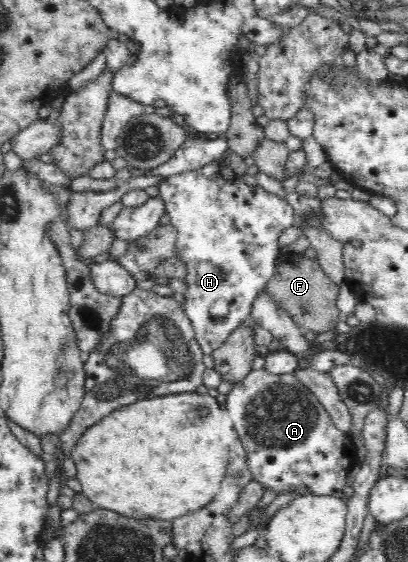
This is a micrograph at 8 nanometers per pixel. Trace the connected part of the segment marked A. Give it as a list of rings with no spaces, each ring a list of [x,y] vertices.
[[[264,368],[251,371],[227,394],[226,409],[233,421],[232,428],[248,454],[252,479],[262,483],[266,490],[274,489],[279,493],[301,490],[298,495],[316,494],[337,498],[347,494],[347,478],[360,455],[348,433],[336,427],[322,403],[292,373],[272,374]]]

